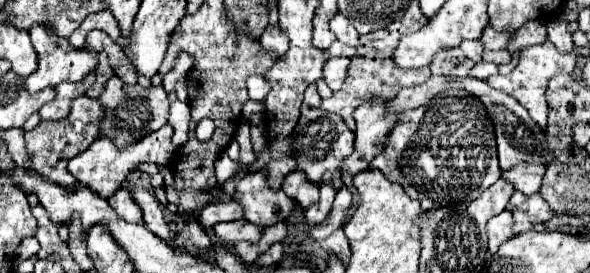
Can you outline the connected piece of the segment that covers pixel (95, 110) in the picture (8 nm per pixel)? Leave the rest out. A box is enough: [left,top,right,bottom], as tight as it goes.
[26,96,100,186]

